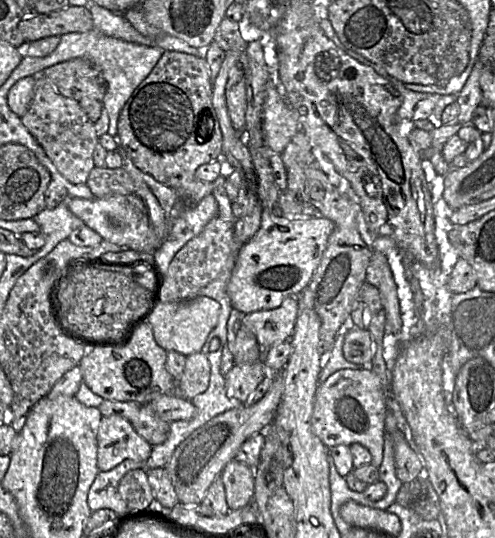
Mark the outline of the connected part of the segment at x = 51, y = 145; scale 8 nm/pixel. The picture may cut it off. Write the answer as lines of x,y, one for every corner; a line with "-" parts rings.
36,76
32,101
21,119
58,171
71,183
86,184
89,173
95,167
93,152
99,136
94,122
81,105
59,93
44,76

